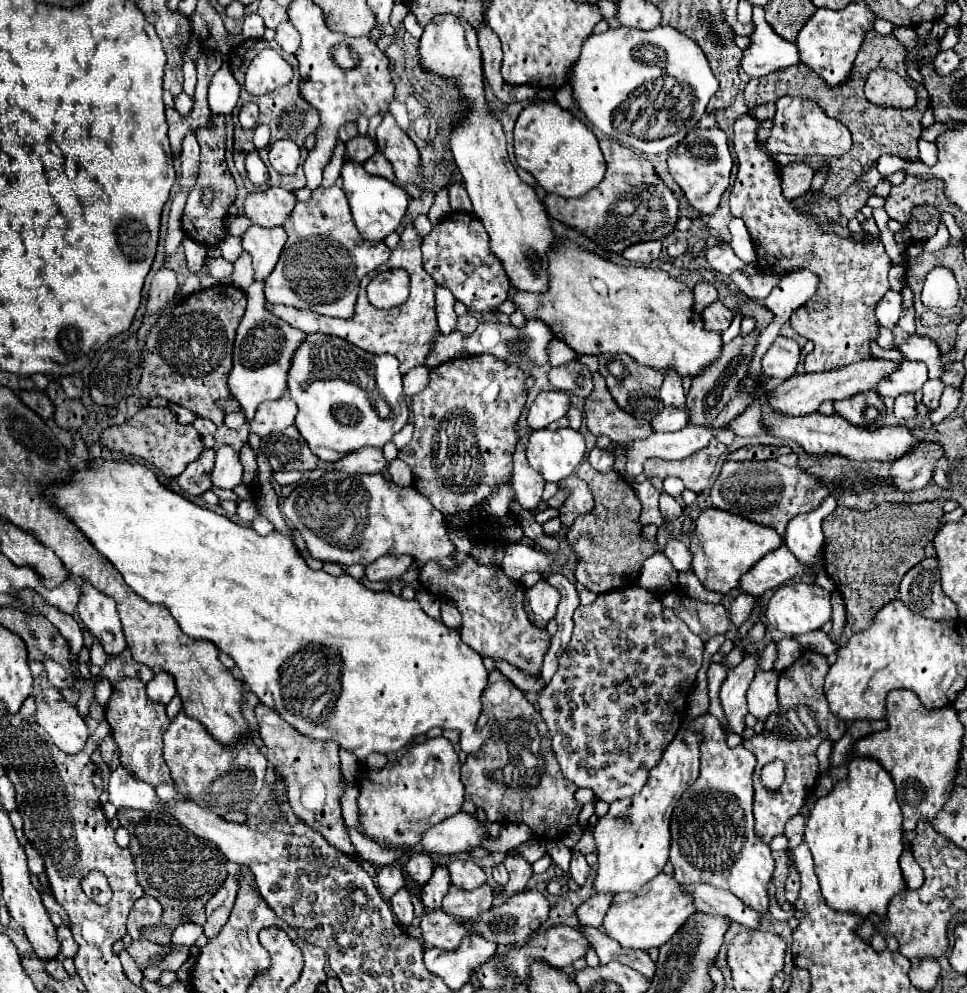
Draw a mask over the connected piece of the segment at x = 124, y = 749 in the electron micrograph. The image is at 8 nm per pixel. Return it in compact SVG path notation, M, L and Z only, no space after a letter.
M122 679L114 683L112 697L106 705L106 721L110 723L110 731L120 747L120 763L130 773L136 773L140 781L146 781L152 787L172 783L170 769L162 757L162 735L164 727L170 725L170 719L164 705L146 699L146 685L140 679Z

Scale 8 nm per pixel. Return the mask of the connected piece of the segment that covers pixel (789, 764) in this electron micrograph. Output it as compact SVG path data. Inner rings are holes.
M804 649L802 655L786 667L778 677L778 699L780 699L780 711L776 711L764 725L764 731L742 745L756 755L756 771L754 771L754 819L756 819L756 835L770 843L772 837L784 833L784 825L790 817L800 813L802 803L810 789L814 787L818 779L818 759L816 749L822 741L830 739L832 743L838 741L844 733L844 721L838 719L826 701L824 695L824 677L828 673L828 661L822 653L816 653L812 649ZM780 759L784 763L784 783L780 789L770 791L760 781L760 769Z

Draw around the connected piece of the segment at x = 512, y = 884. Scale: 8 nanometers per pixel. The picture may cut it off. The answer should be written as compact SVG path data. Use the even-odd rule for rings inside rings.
M506 855L506 857L504 857L504 867L506 867L508 873L510 873L508 885L500 889L500 895L504 895L504 897L510 897L510 895L522 891L522 889L526 887L528 879L534 875L534 873L532 873L532 865L530 865L526 859L516 857L516 855L514 855L514 857L512 857L512 855Z

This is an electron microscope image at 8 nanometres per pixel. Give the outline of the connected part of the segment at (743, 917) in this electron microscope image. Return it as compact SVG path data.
M684 885L686 891L694 895L694 901L698 903L698 909L702 913L722 915L730 921L736 921L748 929L758 929L762 915L754 911L752 907L744 905L736 895L730 891L722 891L712 885Z

